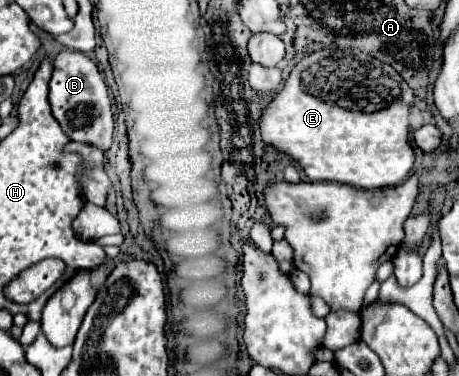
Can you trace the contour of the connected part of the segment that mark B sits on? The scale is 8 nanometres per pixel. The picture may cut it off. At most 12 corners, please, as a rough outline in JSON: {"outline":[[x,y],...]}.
{"outline":[[91,58],[53,60],[49,104],[73,142],[111,148],[107,84]]}

